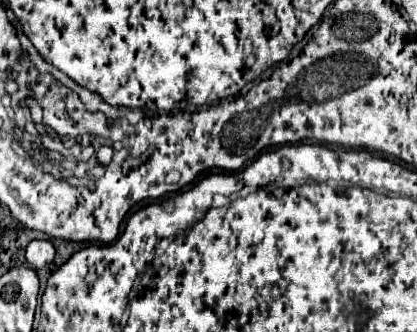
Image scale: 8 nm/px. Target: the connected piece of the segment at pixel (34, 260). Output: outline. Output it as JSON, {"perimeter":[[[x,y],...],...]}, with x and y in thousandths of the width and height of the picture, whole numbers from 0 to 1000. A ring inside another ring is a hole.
{"perimeter":[[[77,726],[77,732],[62,744],[62,786],[67,786],[82,810],[96,810],[96,804],[110,804],[110,798],[125,792],[132,762],[129,738],[125,738],[120,726]]]}

